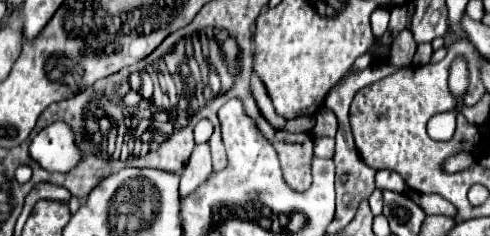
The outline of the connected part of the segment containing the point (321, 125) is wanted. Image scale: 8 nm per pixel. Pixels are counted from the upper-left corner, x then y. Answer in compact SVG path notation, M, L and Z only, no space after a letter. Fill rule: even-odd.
M322 106L316 114L318 114L318 118L316 118L316 126L314 126L314 136L330 136L330 138L334 138L336 128L338 128L338 120L336 120L334 112Z

